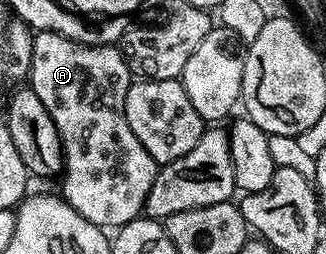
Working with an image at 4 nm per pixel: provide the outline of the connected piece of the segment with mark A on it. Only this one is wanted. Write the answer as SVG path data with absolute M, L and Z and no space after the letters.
M40 31L34 36L28 86L40 101L44 101L44 109L48 109L60 133L66 175L60 190L61 198L72 205L80 217L103 229L123 227L143 214L152 181L160 170L148 149L140 145L136 133L132 133L132 125L128 125L124 113L124 101L131 82L131 69L117 46L77 43L55 31Z

